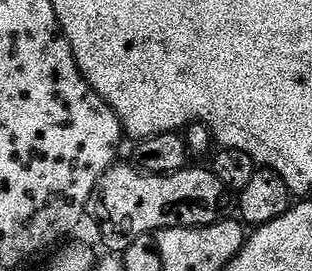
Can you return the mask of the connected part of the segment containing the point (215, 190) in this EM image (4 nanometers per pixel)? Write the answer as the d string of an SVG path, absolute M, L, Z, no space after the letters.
M115 163L106 171L97 184L97 190L93 193L91 213L97 216L101 229L113 241L128 243L135 237L148 237L156 234L158 229L174 229L175 227L199 227L200 225L214 225L222 216L221 200L227 197L227 190L215 179L212 168L196 169L190 167L181 169L178 173L163 175L151 175L138 169L132 163Z

